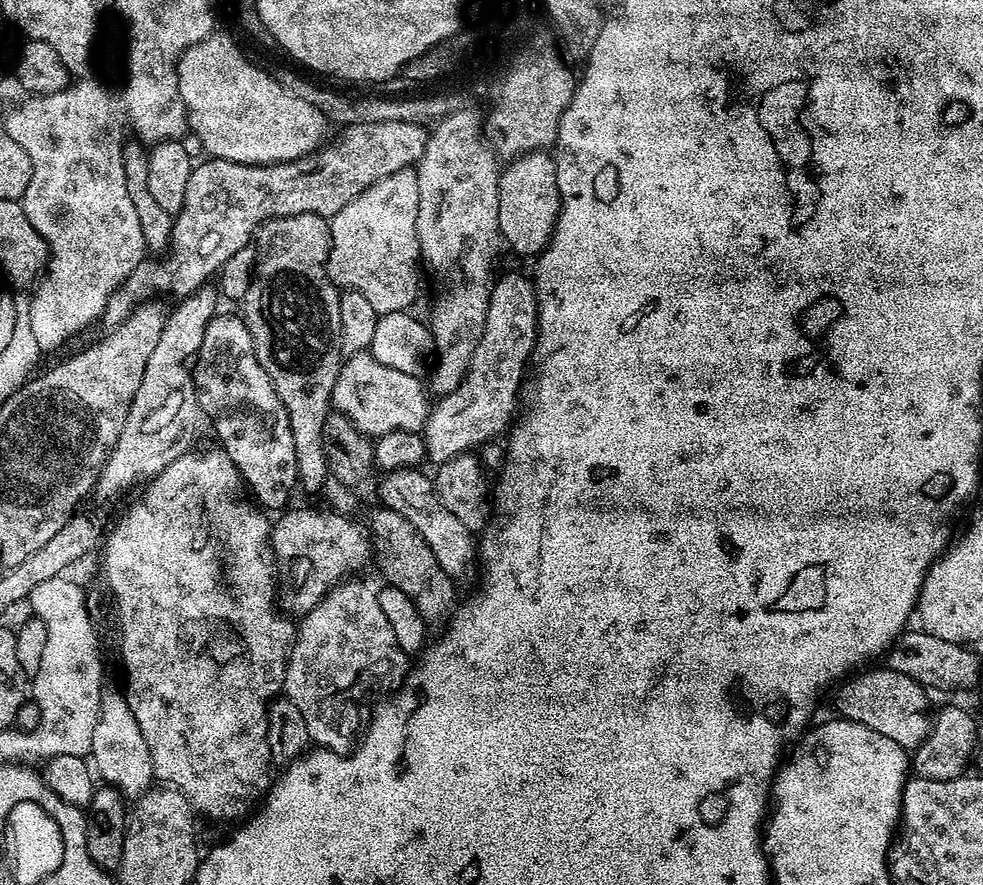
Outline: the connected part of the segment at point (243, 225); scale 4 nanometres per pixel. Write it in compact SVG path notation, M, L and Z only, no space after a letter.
M367 120L364 124L349 124L339 129L340 137L331 144L325 143L319 150L310 153L309 156L303 156L298 160L291 160L285 164L239 164L238 162L230 162L229 160L218 160L215 158L204 158L204 161L197 163L193 167L190 174L190 182L186 182L186 198L182 198L182 210L175 213L172 222L172 243L166 249L166 255L163 258L145 258L140 265L135 266L131 270L129 276L122 286L118 286L118 290L114 290L114 294L110 296L110 302L106 304L106 310L100 315L98 324L103 327L103 331L113 332L122 322L126 322L129 314L136 309L137 306L146 300L159 297L159 292L169 292L175 298L183 298L189 296L194 290L203 287L211 278L219 273L220 268L234 254L238 254L238 250L249 247L253 243L254 237L257 235L258 229L268 220L274 218L282 218L283 216L297 216L298 214L318 214L325 218L331 218L334 214L338 214L338 210L342 210L342 206L346 206L346 202L350 202L354 198L358 198L358 194L362 194L362 190L366 190L370 186L374 186L374 182L378 182L382 178L386 178L390 174L394 174L403 168L411 168L415 165L424 153L424 147L428 141L429 129L423 123L414 120Z

